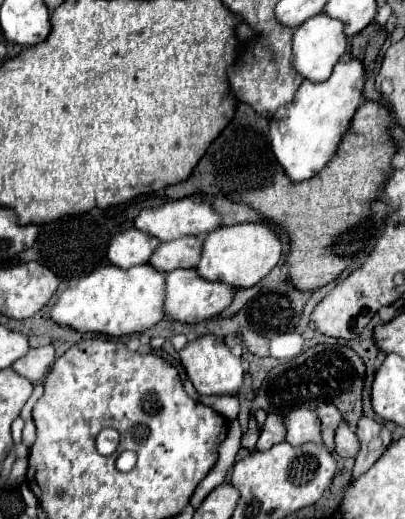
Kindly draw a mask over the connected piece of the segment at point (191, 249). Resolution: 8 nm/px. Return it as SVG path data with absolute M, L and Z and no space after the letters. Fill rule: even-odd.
M193 235L165 241L165 243L159 243L149 263L155 269L165 271L165 273L179 269L179 267L197 267L201 259L201 249L203 249L201 239Z

